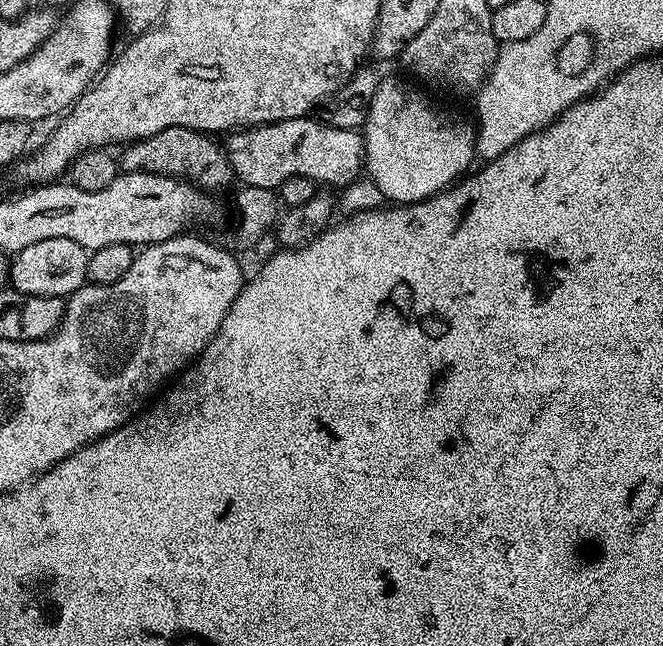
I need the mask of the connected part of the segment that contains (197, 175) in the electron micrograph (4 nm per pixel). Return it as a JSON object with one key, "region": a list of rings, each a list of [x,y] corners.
{"region":[[[170,126],[170,130],[158,130],[158,134],[150,134],[150,138],[145,140],[133,140],[123,149],[124,153],[119,153],[118,168],[121,173],[125,172],[149,172],[159,176],[172,176],[176,180],[186,180],[190,184],[203,188],[209,194],[217,194],[223,188],[228,188],[234,184],[234,173],[228,161],[227,151],[215,144],[211,135],[195,132],[186,126]]]}

